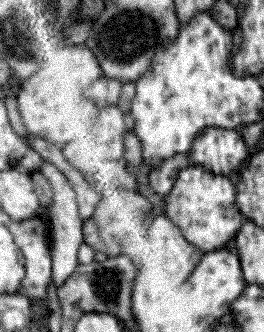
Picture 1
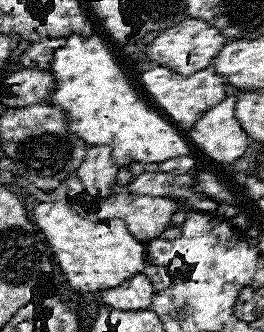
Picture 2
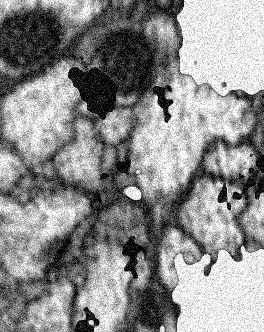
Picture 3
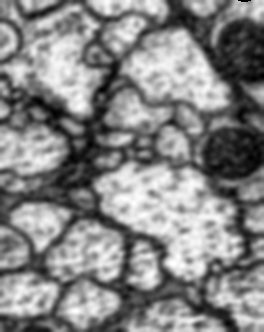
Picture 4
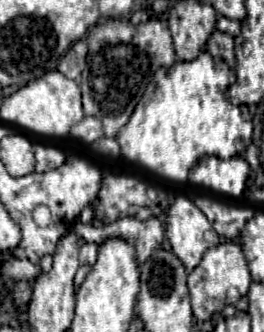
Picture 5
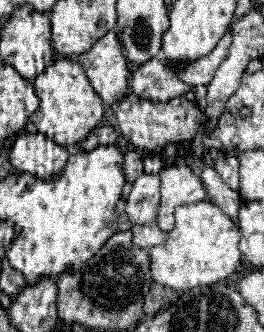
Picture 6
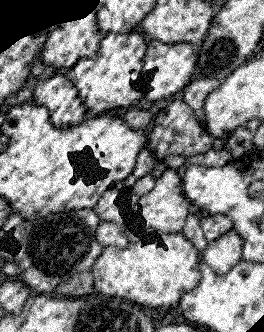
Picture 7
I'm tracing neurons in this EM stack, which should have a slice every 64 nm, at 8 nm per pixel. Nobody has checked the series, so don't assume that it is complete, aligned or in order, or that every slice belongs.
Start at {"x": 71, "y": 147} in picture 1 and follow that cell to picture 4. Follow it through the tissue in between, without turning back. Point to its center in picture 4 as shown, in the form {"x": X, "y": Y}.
{"x": 126, "y": 110}

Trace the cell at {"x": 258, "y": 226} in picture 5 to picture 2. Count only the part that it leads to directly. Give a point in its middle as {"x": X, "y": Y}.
{"x": 258, "y": 62}

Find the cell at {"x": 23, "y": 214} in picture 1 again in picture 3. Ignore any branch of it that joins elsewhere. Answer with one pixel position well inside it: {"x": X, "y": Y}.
{"x": 8, "y": 167}

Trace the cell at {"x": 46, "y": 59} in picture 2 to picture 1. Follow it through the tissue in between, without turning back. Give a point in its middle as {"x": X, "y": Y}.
{"x": 224, "y": 13}

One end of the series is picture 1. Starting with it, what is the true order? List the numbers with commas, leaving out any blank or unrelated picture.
1, 6, 5, 7, 3, 4, 2

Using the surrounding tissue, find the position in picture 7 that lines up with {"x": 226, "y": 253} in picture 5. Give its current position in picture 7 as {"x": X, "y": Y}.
{"x": 153, "y": 30}

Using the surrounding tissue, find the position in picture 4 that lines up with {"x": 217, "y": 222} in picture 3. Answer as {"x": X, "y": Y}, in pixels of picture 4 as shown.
{"x": 83, "y": 255}

